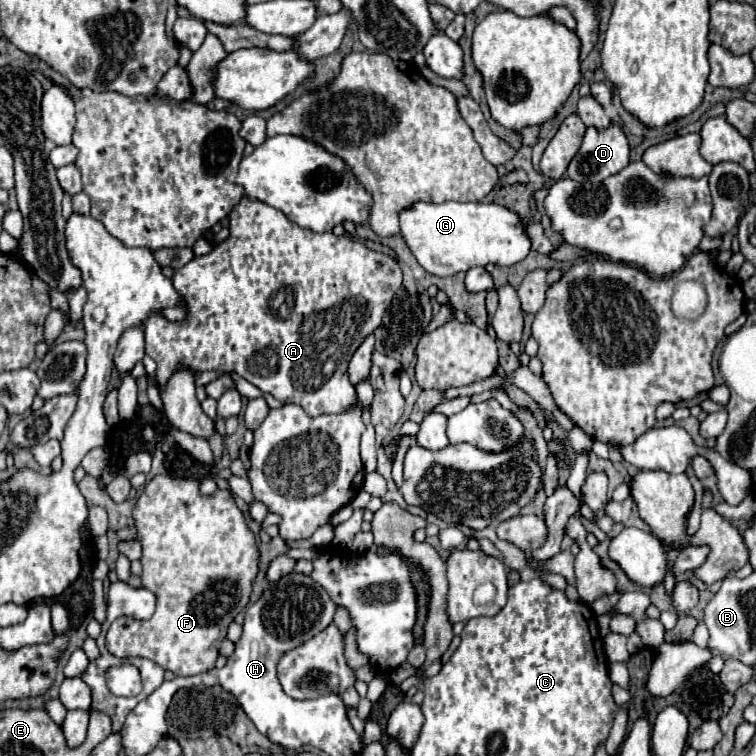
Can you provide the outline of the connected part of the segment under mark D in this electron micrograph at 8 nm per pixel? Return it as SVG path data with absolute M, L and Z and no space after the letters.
M611 125L605 131L597 131L593 127L589 127L585 137L583 137L581 149L571 159L565 175L577 183L601 183L603 179L619 173L627 165L629 165L629 143L627 143L623 129L617 125Z

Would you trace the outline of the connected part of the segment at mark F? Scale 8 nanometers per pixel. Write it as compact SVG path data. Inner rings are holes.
M155 475L145 485L133 507L133 521L143 545L141 583L147 591L155 593L157 609L149 621L135 621L129 617L117 619L107 631L107 649L121 659L147 657L175 675L199 675L213 669L227 627L233 615L245 609L253 591L253 581L259 573L255 533L235 505L231 491L217 489L211 495L201 495L197 479L177 479L169 475Z

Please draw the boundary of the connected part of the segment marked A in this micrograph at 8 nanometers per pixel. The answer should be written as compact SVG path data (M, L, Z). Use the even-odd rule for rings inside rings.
M243 197L241 203L231 211L229 215L229 239L225 243L221 243L219 247L215 247L209 255L205 257L195 257L191 263L187 263L181 269L175 269L173 275L173 287L181 293L181 297L187 301L189 307L189 317L187 321L181 321L179 325L169 323L163 317L149 317L149 321L145 323L145 353L157 363L157 371L155 371L155 381L157 381L157 389L163 391L167 381L171 379L171 375L179 369L185 367L193 373L203 373L203 371L223 371L223 373L237 373L243 379L247 379L249 383L253 383L255 387L259 387L265 393L271 393L277 401L281 403L297 403L305 409L307 415L317 417L323 413L345 413L353 407L359 407L363 413L363 419L369 417L367 409L361 405L357 391L353 387L353 383L349 381L349 373L347 373L347 365L351 355L355 353L355 349L361 345L363 337L367 337L369 333L373 333L379 327L379 321L383 319L383 313L387 309L387 305L391 305L391 299L395 297L397 289L401 287L403 281L403 273L399 269L399 265L395 263L395 259L391 255L373 251L369 247L365 247L359 241L353 241L345 235L337 237L333 233L313 233L309 229L303 229L299 225L295 225L293 221L289 221L287 217L283 217L283 213L279 213L279 209L261 203L261 201L253 201Z

